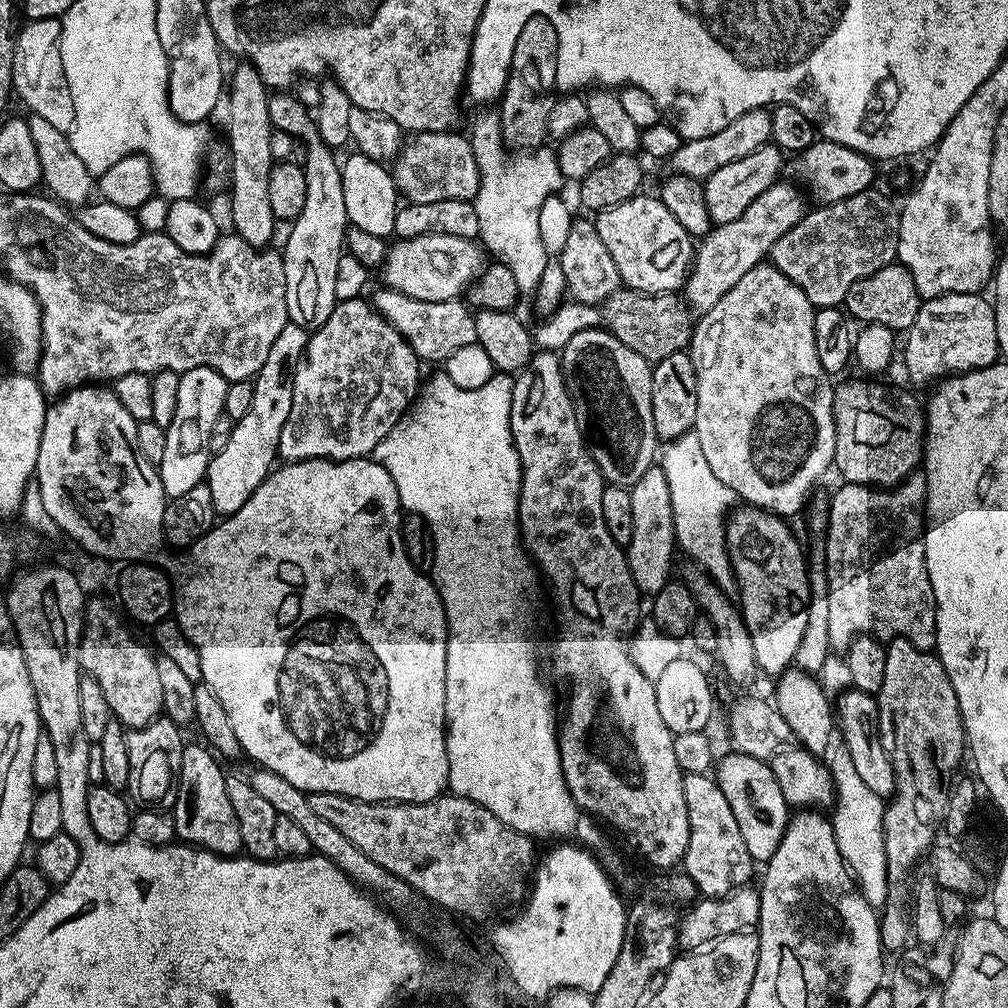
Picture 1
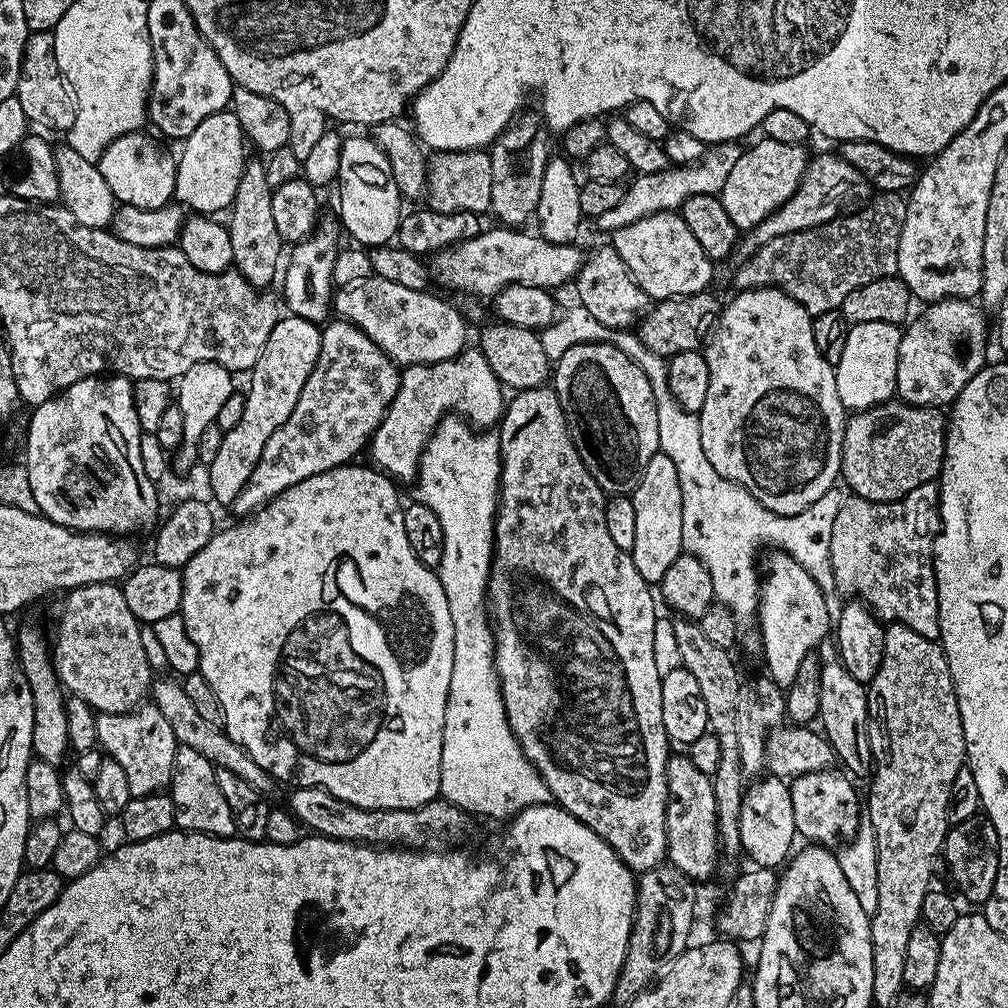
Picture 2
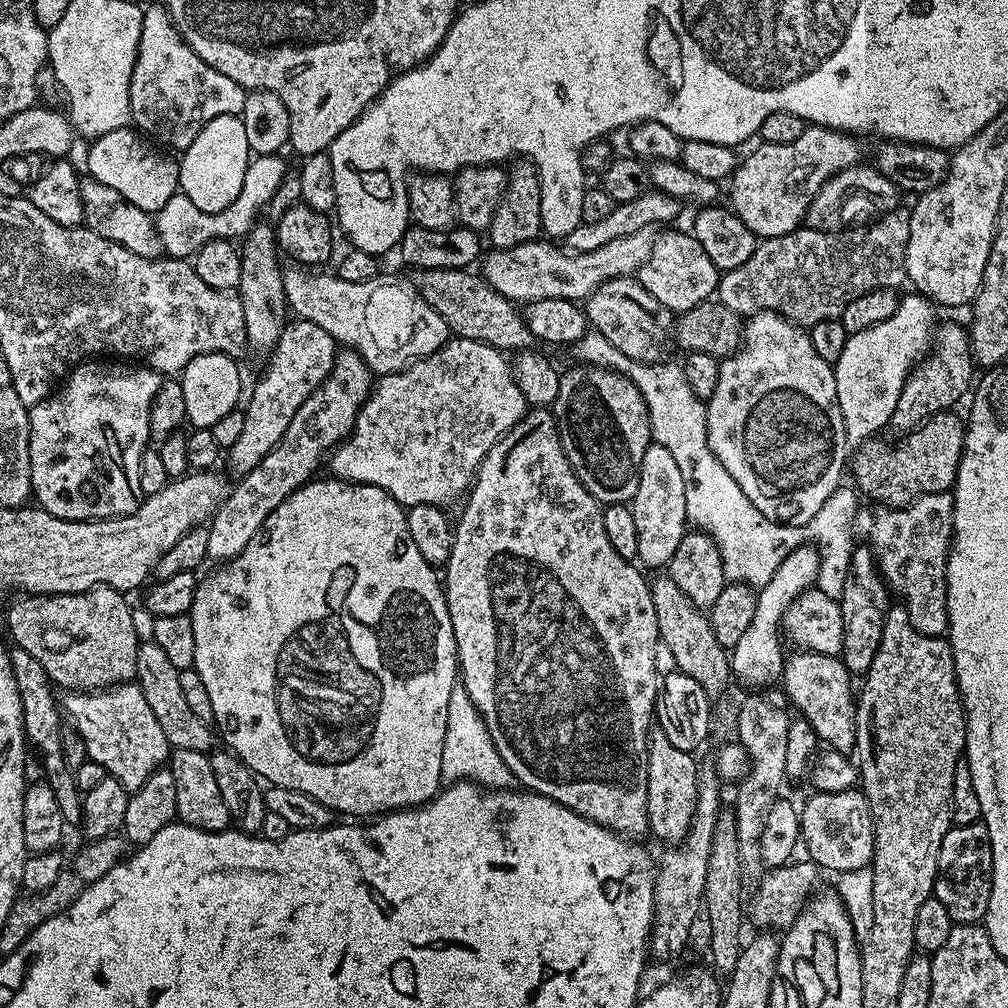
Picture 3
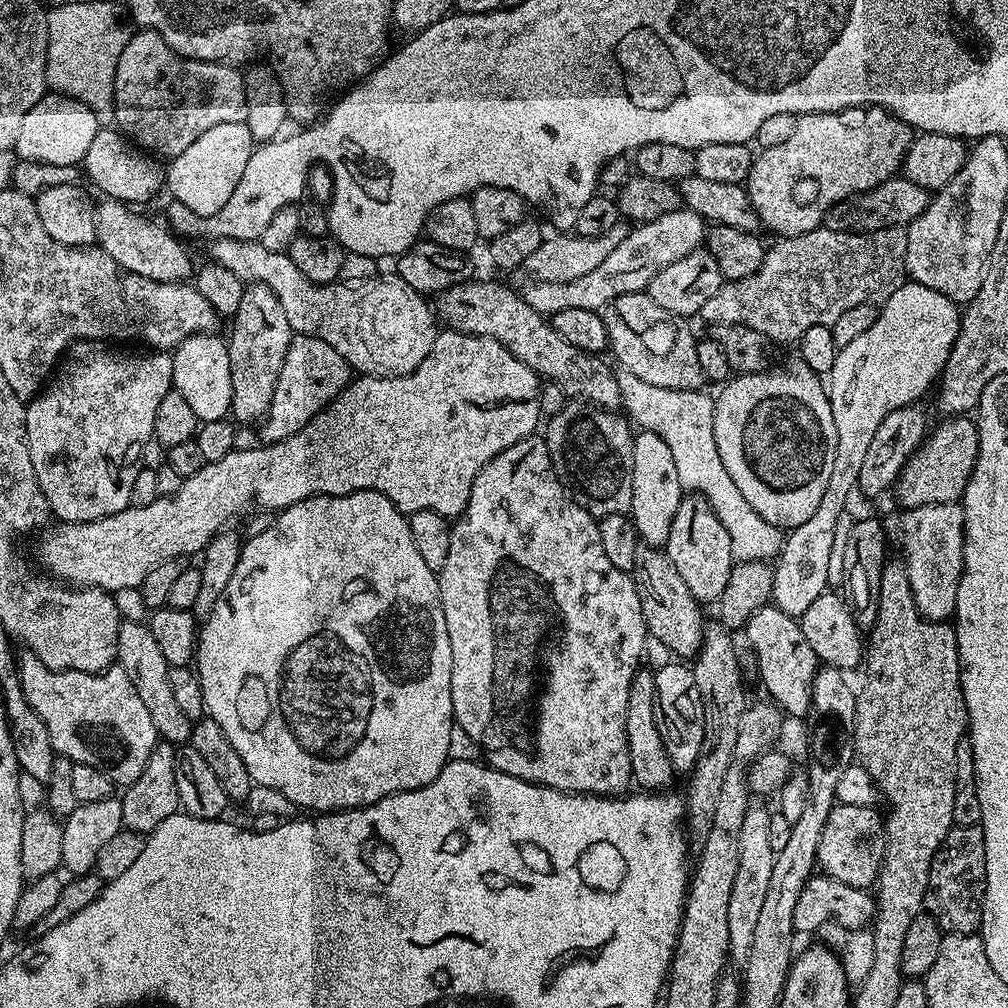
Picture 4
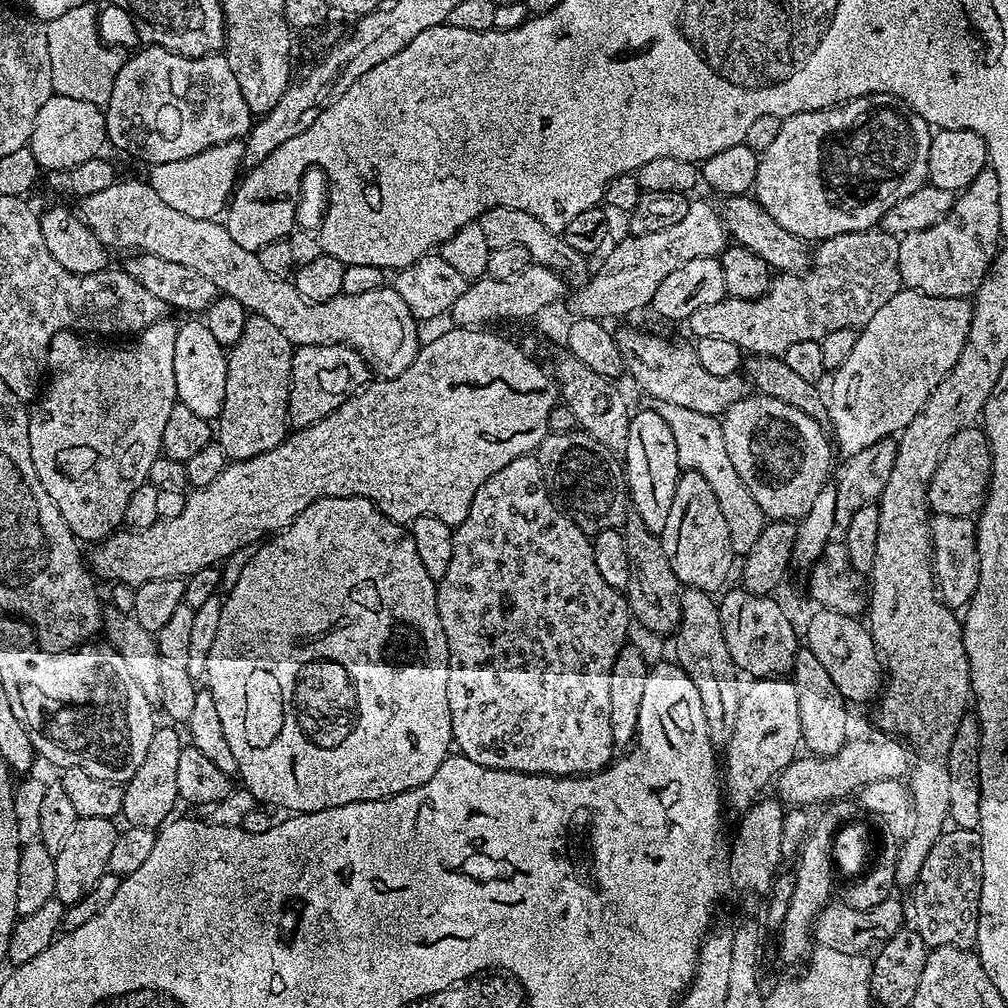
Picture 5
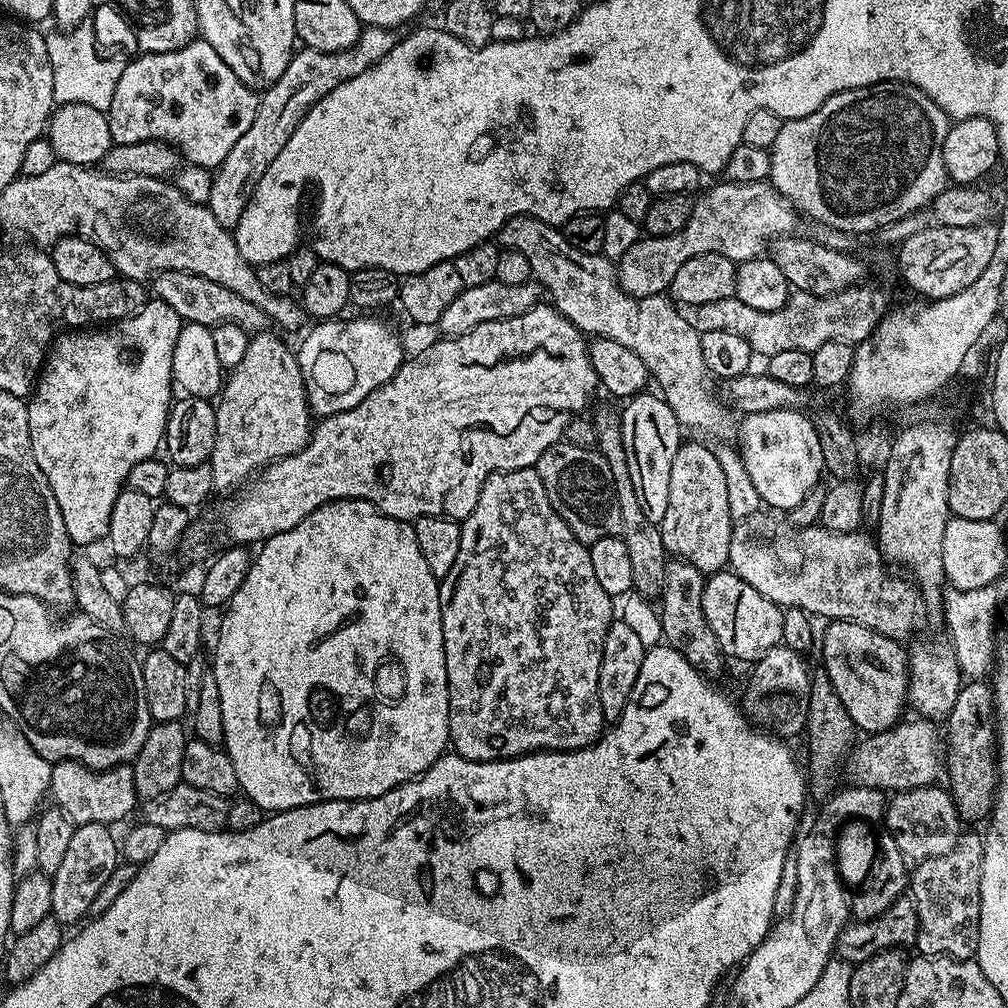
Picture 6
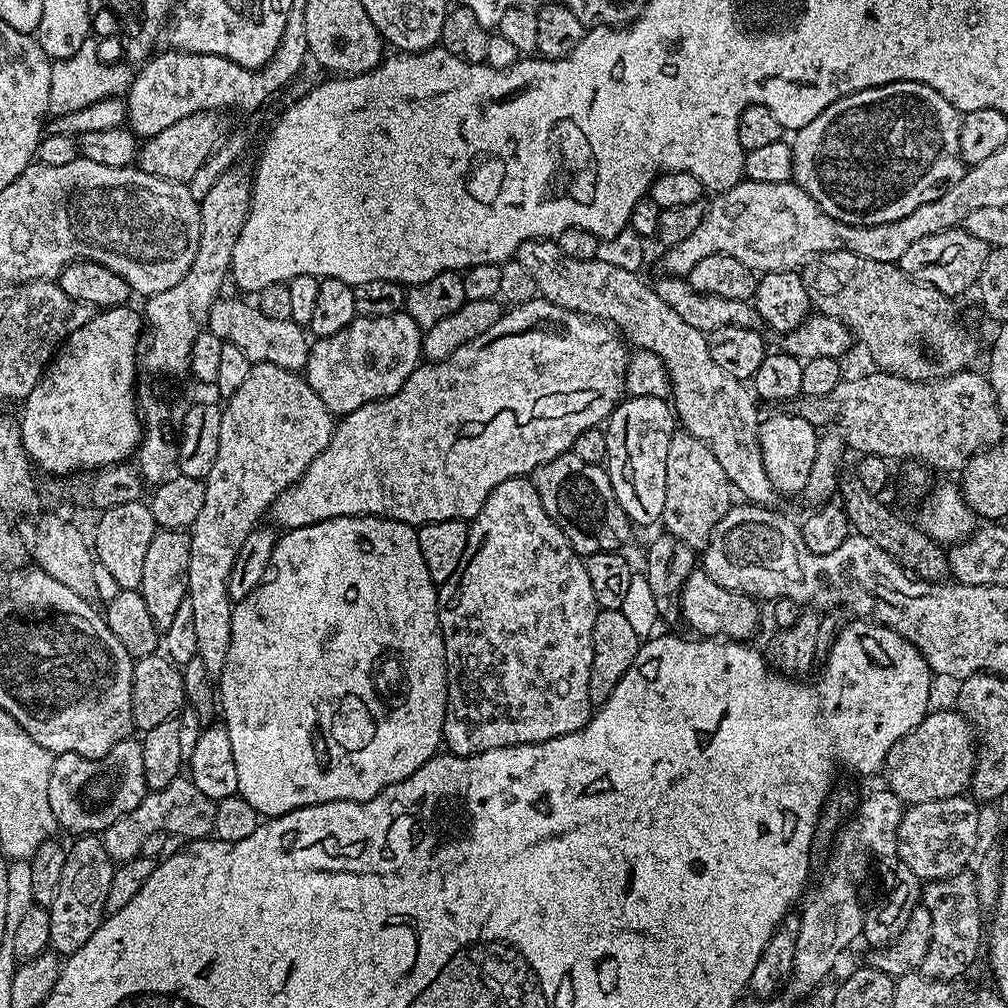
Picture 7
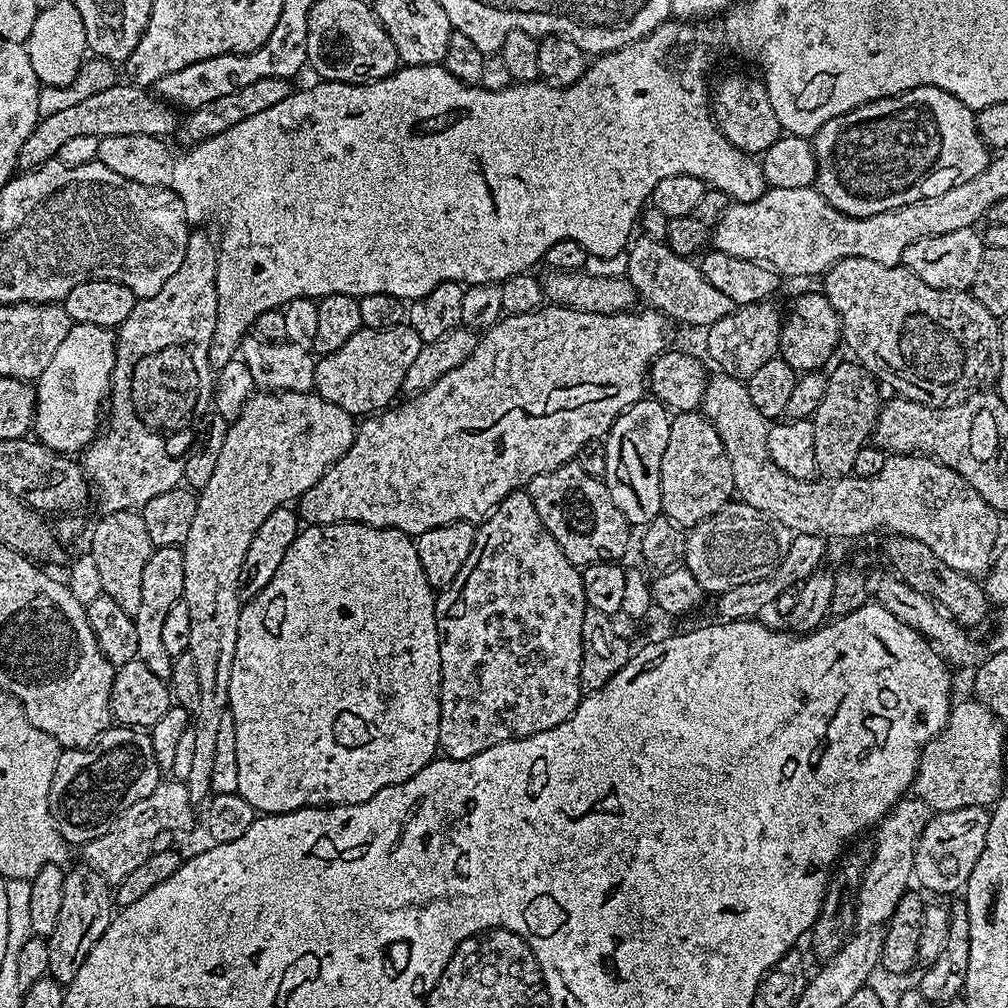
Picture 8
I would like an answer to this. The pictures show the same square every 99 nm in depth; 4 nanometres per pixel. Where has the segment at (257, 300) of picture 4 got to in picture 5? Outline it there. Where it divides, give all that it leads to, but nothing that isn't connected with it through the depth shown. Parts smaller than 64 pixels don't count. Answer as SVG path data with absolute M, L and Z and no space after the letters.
M249 315L242 338L227 349L226 398L218 417L218 442L229 461L245 460L274 450L290 432L288 395L292 389L294 345L270 318Z

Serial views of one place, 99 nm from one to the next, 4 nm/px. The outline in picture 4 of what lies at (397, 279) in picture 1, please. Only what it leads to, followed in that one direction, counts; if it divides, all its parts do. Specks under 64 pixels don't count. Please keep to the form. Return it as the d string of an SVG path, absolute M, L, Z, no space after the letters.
M681 206L670 214L662 214L662 218L654 218L645 224L636 224L629 231L626 238L622 238L622 243L610 254L606 254L606 262L602 266L597 266L595 270L590 270L590 274L582 274L582 278L574 278L574 282L542 282L541 280L529 283L528 289L523 289L524 301L534 310L538 310L545 317L551 318L556 312L562 310L590 310L595 312L602 310L614 298L622 294L631 292L643 292L647 289L649 282L670 262L678 262L678 258L686 258L686 254L697 251L706 240L706 221L701 216L694 214L690 209Z

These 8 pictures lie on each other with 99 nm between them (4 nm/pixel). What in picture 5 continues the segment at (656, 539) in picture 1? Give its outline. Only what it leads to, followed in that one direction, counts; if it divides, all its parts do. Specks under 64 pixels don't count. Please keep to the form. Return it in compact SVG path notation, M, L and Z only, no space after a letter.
M655 407L644 408L632 416L622 463L624 475L628 478L631 511L658 534L666 526L666 517L670 515L670 505L674 503L674 490L682 469L678 462L678 446L674 446L674 433Z

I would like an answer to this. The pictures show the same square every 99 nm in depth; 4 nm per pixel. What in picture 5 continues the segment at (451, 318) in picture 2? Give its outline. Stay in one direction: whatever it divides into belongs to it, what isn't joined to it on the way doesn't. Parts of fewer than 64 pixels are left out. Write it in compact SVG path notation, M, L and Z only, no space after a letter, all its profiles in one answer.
M124 180L81 199L78 211L94 230L101 244L109 249L132 248L133 253L149 252L170 262L190 266L198 274L210 278L225 296L238 298L249 313L270 318L294 346L305 348L315 344L350 344L364 356L377 377L402 374L420 353L422 339L416 315L402 302L395 287L385 286L366 294L330 298L326 302L308 300L291 279L275 276L258 262L256 253L242 250L223 223L186 217L166 205L148 182Z

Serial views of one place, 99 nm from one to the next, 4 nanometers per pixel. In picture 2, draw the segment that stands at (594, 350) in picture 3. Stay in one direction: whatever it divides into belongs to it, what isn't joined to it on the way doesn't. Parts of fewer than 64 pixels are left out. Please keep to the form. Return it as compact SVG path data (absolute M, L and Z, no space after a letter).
M573 306L569 312L561 311L552 325L540 332L540 341L546 350L546 358L553 362L560 360L562 354L566 354L566 350L570 350L572 346L593 342L609 344L622 350L622 354L626 354L626 358L633 360L646 374L646 378L650 378L650 386L656 395L660 451L666 454L666 458L670 458L670 462L674 462L675 468L678 469L678 486L682 486L682 546L684 552L698 558L698 562L702 562L702 566L706 568L706 574L710 574L710 586L714 586L715 603L721 604L733 615L737 633L744 634L751 628L753 631L754 621L757 619L762 583L761 573L756 573L756 551L759 548L765 547L764 549L767 549L771 546L773 549L793 556L814 577L816 585L824 593L836 592L836 579L830 558L830 534L834 526L834 518L838 518L840 507L846 499L845 493L839 492L839 487L834 486L830 490L826 490L826 494L822 494L822 498L818 498L818 502L814 502L806 510L802 510L802 514L794 514L793 516L774 514L769 508L762 506L762 502L758 502L752 497L742 485L727 480L722 474L718 474L718 470L714 470L714 466L710 466L710 458L706 458L706 450L702 450L699 415L695 412L682 410L682 406L678 406L678 402L668 389L668 366L665 357L651 352L641 342L635 331L602 326L602 322L598 322L598 318L594 318L594 314L590 314L590 310Z

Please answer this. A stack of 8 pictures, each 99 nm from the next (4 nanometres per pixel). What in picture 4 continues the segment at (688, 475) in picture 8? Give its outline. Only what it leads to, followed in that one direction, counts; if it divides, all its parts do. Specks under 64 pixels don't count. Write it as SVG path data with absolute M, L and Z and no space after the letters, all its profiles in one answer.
M688 494L681 499L678 514L674 514L674 526L670 526L666 551L670 562L674 562L674 570L678 570L682 582L686 582L686 587L696 600L716 602L722 590L726 590L726 582L730 579L734 563L730 534L726 534L726 526L718 522L710 502L706 502L704 496Z

